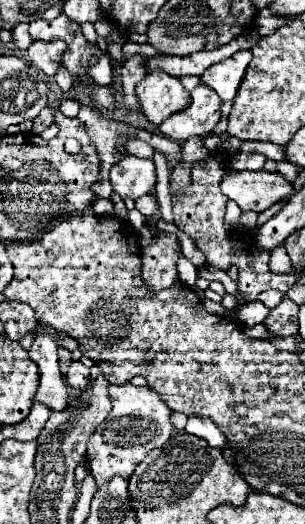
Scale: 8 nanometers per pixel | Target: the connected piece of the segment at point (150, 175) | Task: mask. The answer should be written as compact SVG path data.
M127 156L111 170L109 178L117 194L137 200L155 188L155 164L153 160Z

